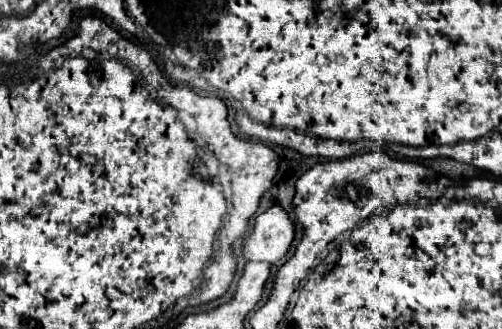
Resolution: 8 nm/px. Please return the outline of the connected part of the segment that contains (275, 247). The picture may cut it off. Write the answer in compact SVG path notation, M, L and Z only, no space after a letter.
M271 206L255 218L249 238L243 242L243 256L247 262L279 262L293 242L293 222L281 206Z

